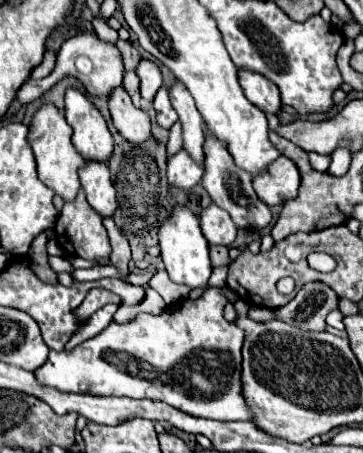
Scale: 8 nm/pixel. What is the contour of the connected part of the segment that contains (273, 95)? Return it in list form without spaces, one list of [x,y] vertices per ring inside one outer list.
[[[239,73],[239,83],[245,91],[245,97],[257,105],[263,113],[277,115],[281,111],[281,95],[277,85],[259,73]]]

